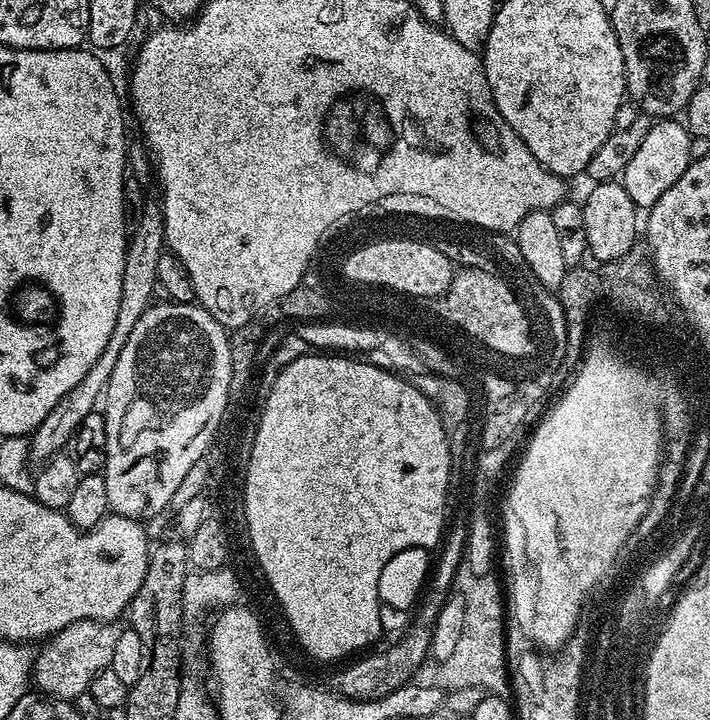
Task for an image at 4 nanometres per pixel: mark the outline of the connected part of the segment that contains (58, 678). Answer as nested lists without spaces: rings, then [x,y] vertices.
[[[83,620],[66,626],[43,645],[45,648],[40,653],[35,653],[31,667],[31,683],[35,686],[37,684],[40,687],[37,689],[43,695],[54,700],[75,702],[78,694],[86,692],[92,685],[98,673],[112,666],[121,630],[119,623],[103,620]]]

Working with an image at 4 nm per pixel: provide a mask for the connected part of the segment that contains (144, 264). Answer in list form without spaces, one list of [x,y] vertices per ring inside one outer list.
[[[147,199],[141,212],[134,224],[131,236],[128,241],[127,262],[123,267],[122,278],[122,295],[118,302],[118,318],[114,321],[114,331],[110,333],[110,342],[106,342],[102,354],[98,354],[98,359],[94,361],[94,366],[86,370],[86,378],[70,390],[46,414],[46,418],[36,428],[34,435],[31,437],[31,455],[40,459],[40,462],[47,462],[53,456],[63,453],[68,447],[68,439],[74,434],[74,430],[86,418],[86,414],[97,411],[101,403],[104,389],[108,387],[110,374],[114,374],[114,366],[118,366],[118,354],[122,354],[122,346],[126,346],[126,338],[130,338],[130,330],[138,326],[138,318],[151,307],[153,298],[152,294],[158,288],[158,262],[166,252],[165,245],[165,218],[163,205],[159,199]]]

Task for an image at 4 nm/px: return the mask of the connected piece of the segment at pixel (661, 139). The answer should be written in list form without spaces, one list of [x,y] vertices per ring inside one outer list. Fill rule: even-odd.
[[[660,118],[653,123],[650,134],[642,138],[642,146],[634,153],[634,158],[630,158],[630,166],[626,166],[622,177],[622,183],[626,194],[635,202],[637,209],[647,210],[682,178],[682,174],[688,169],[693,158],[690,154],[690,142],[692,136],[687,127],[676,118]]]

